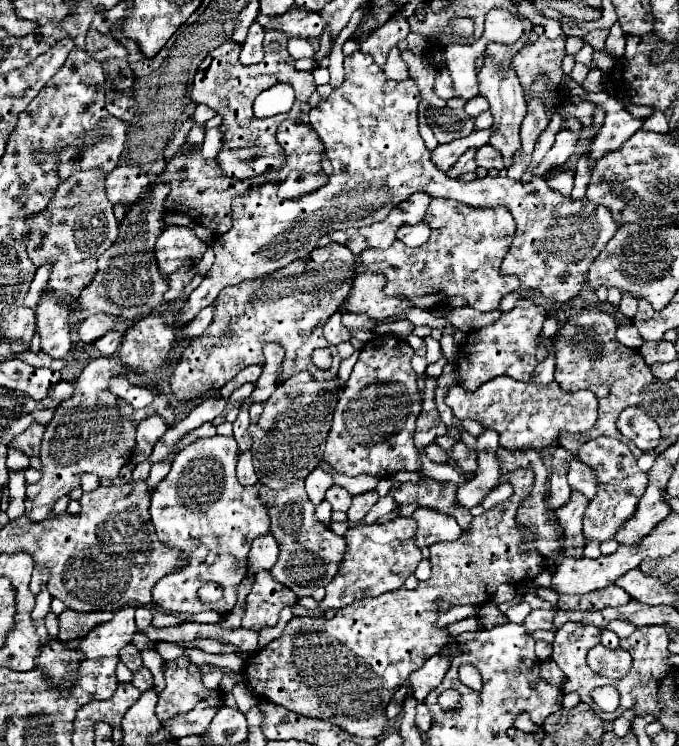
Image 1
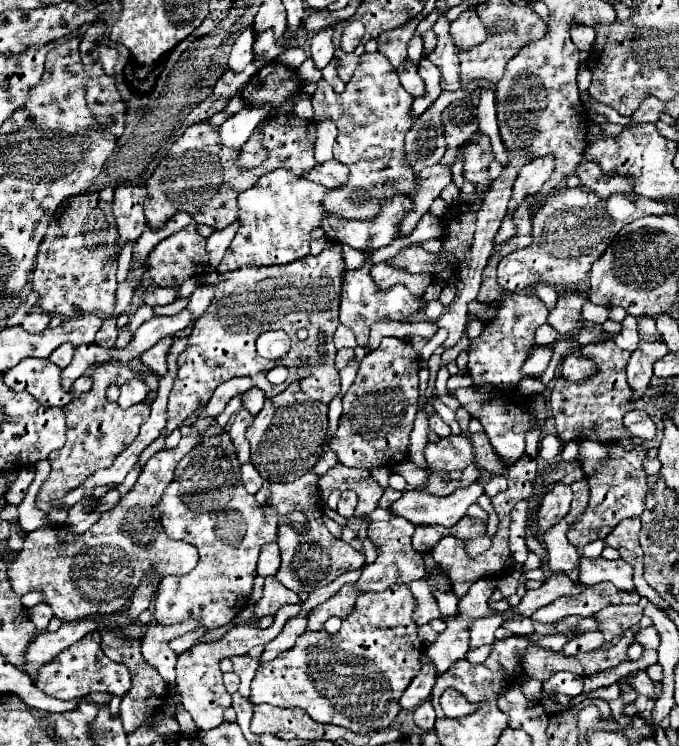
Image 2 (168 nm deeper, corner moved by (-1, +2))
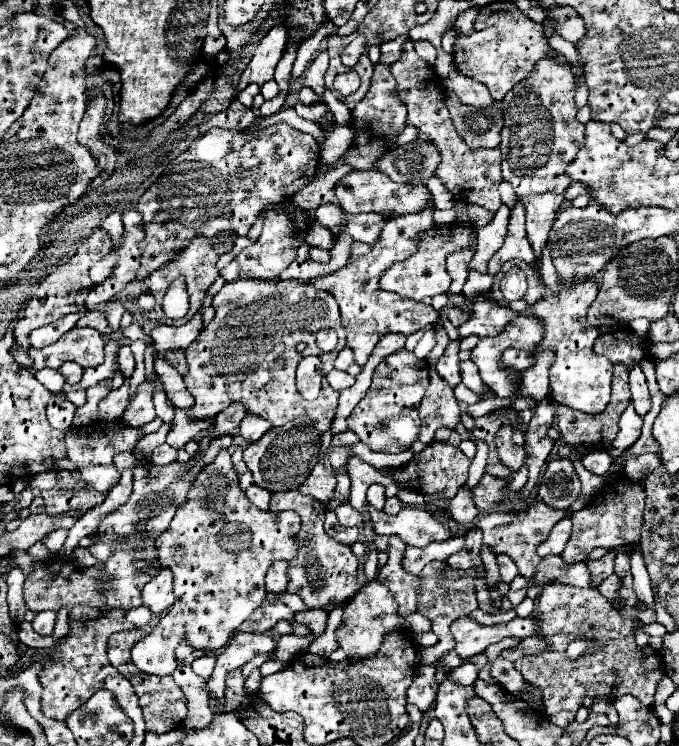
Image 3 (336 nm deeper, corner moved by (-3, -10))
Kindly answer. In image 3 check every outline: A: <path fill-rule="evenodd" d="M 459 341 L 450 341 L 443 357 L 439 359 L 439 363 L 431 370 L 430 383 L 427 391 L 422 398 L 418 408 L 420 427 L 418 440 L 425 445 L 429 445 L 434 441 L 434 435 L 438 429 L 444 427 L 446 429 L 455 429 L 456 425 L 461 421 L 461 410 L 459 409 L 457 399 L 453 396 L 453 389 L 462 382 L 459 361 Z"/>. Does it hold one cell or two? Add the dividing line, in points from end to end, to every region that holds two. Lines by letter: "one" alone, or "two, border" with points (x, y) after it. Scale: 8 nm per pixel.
A: two, border (434, 368), (442, 379), (452, 389)

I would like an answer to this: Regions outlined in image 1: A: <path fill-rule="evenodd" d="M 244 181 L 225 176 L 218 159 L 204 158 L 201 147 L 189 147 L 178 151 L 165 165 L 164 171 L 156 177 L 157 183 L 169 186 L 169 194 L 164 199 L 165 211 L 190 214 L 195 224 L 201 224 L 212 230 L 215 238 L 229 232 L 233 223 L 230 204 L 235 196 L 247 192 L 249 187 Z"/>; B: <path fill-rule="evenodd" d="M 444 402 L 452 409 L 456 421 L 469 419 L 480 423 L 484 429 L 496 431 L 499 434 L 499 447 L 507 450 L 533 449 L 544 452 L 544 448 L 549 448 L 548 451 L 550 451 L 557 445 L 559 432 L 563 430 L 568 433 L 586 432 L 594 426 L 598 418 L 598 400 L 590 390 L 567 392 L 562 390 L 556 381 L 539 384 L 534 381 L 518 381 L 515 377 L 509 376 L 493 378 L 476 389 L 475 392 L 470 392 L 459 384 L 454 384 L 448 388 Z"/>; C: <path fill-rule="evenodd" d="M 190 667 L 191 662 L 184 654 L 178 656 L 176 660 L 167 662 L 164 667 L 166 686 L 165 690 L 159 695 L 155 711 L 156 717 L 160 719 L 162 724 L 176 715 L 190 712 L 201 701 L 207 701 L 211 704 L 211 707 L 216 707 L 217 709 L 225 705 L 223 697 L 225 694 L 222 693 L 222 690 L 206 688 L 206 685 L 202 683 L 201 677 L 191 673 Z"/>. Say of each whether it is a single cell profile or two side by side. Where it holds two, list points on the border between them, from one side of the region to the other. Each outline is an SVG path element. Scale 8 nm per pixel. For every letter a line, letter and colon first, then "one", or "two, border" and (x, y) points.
A: one
B: one
C: one

